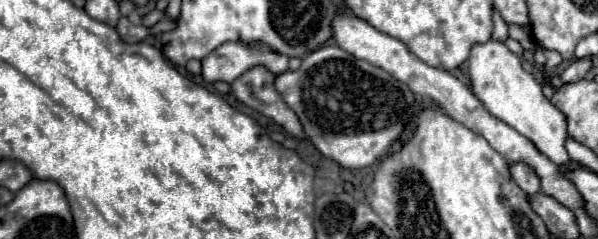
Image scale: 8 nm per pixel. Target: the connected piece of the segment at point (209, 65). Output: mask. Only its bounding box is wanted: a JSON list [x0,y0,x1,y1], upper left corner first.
[202,42,288,82]

